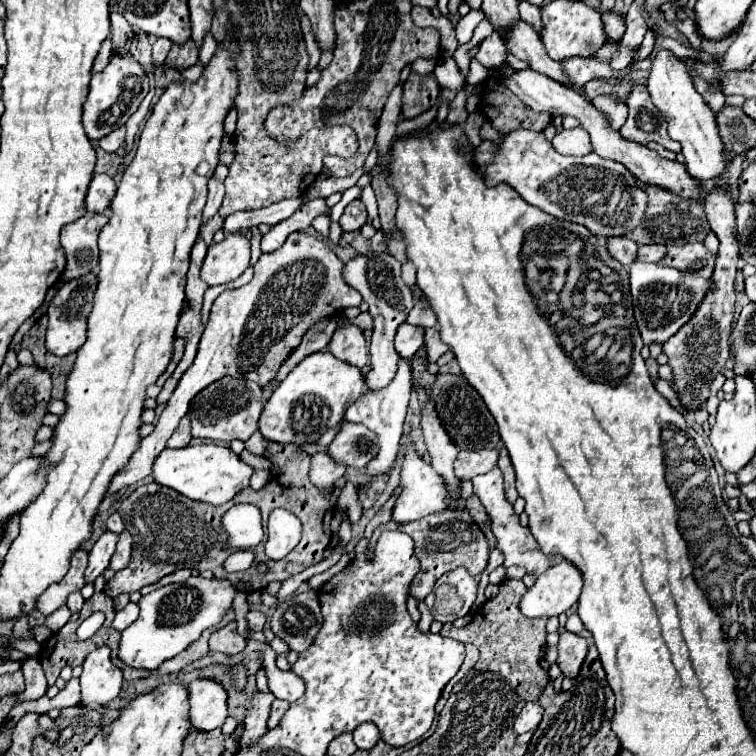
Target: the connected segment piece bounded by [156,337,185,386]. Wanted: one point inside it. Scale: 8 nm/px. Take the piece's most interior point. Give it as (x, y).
(179, 344)

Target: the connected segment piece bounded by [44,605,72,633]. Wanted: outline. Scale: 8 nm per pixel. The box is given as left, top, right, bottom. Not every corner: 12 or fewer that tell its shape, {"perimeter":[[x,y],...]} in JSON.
{"perimeter":[[66,605],[47,616],[44,624],[56,633],[70,619]]}

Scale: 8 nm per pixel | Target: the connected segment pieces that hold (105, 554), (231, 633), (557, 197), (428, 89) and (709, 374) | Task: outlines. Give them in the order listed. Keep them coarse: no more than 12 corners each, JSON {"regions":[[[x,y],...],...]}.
{"regions":[[[102,532],[90,550],[86,582],[108,568],[118,534]],[[236,620],[212,632],[210,652],[242,652],[246,640],[236,634]],[[516,130],[484,168],[528,204],[624,236],[648,194],[598,154]],[[410,74],[402,116],[414,118],[440,98],[434,74]],[[730,192],[706,200],[712,288],[662,350],[680,404],[706,404],[730,356],[740,256]]]}

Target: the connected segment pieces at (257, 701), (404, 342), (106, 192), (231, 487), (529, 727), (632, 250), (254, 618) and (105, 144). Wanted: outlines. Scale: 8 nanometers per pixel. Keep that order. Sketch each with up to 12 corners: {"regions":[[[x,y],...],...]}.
{"regions":[[[254,694],[244,718],[240,748],[252,748],[268,732],[274,694]],[[404,322],[396,332],[400,356],[424,344],[424,326]],[[94,174],[86,210],[104,212],[116,194],[108,174]],[[228,446],[166,448],[162,486],[220,506],[250,486],[254,468]],[[528,702],[514,722],[516,734],[536,730],[542,714],[538,702]],[[608,238],[606,248],[622,266],[636,260],[636,242]],[[258,610],[248,612],[248,626],[262,632],[266,616]],[[122,124],[100,140],[100,148],[114,152],[124,144],[126,126]]]}

